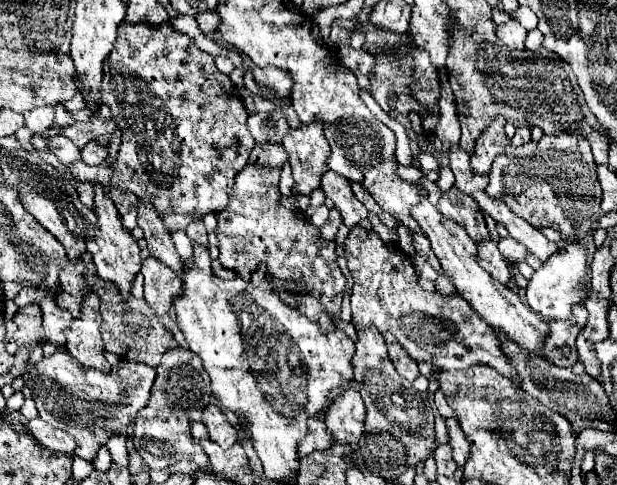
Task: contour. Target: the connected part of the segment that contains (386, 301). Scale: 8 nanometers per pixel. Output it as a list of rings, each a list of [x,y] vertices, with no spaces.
[[[355,226],[345,238],[343,250],[347,258],[347,268],[355,280],[353,296],[351,296],[355,328],[375,326],[379,332],[391,332],[415,362],[425,360],[425,362],[431,362],[439,370],[465,370],[475,364],[487,364],[495,368],[499,374],[511,378],[519,386],[517,370],[507,362],[505,354],[501,352],[499,340],[489,328],[489,324],[485,324],[485,320],[481,320],[477,312],[473,312],[473,308],[469,308],[469,304],[461,300],[461,296],[423,290],[417,282],[417,274],[415,274],[411,258],[397,244],[385,244],[375,232]]]

